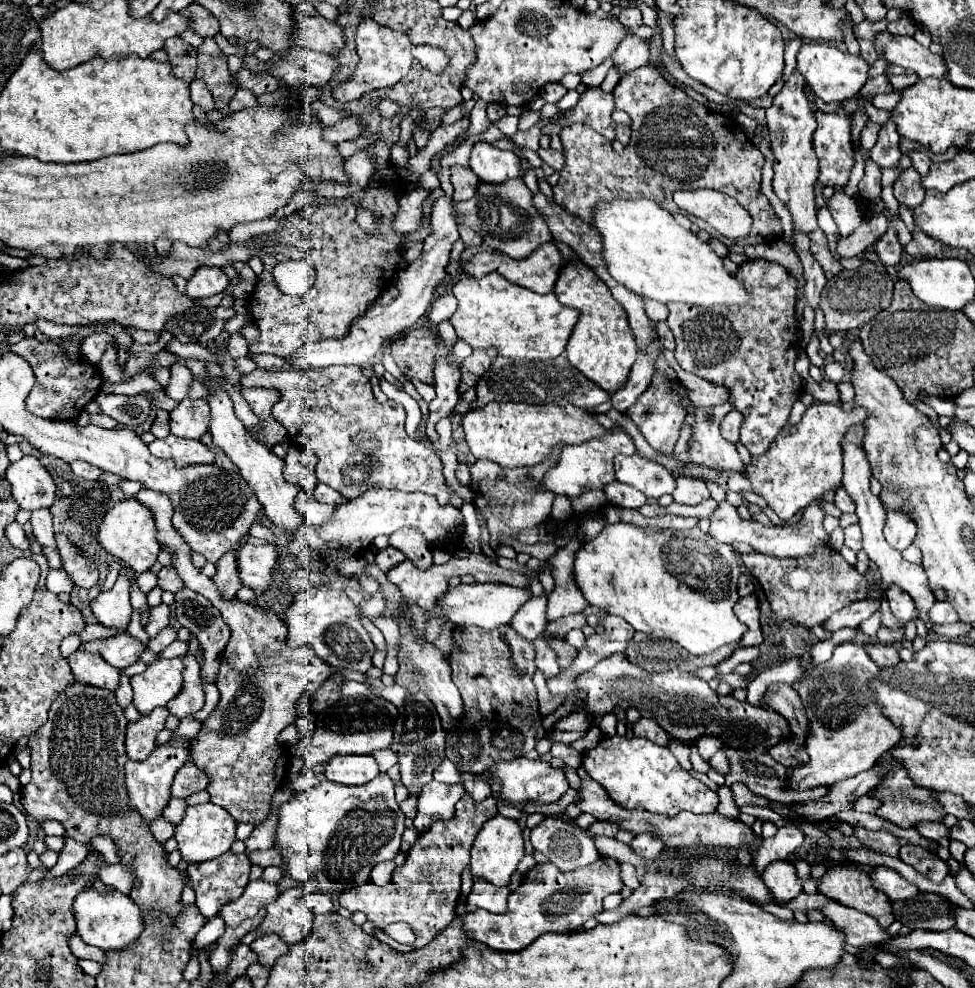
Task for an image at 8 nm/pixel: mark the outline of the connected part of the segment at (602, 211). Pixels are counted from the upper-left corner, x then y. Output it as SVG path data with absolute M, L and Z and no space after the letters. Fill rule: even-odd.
M612 200L600 202L594 214L594 228L604 242L604 260L616 282L644 298L662 304L682 302L694 306L746 306L750 292L722 264L722 258L692 230L684 230L670 212L654 200Z

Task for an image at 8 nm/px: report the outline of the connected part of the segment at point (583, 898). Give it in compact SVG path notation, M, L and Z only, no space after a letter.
M600 856L594 864L574 872L560 872L552 862L536 864L524 874L518 890L510 894L508 912L504 916L490 914L486 910L474 910L464 918L464 930L468 936L492 950L518 952L530 946L540 934L566 934L582 928L588 918L602 912L604 896L620 892L622 888L624 882L620 878L620 864L608 856Z

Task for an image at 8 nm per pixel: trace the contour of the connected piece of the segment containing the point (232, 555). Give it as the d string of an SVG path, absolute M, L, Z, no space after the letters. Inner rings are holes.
M236 544L216 564L216 576L214 576L214 580L216 580L220 592L226 598L234 598L236 592L242 588L242 580L238 580L238 562L236 562L236 554L238 554L240 546L242 544Z

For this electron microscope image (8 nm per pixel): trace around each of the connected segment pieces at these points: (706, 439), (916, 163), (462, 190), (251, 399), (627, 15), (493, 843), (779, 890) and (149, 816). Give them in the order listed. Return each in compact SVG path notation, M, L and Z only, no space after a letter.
M682 394L678 396L680 404L684 404L688 408L688 414L694 418L694 422L690 424L690 440L688 440L688 456L690 456L690 462L692 464L700 464L700 466L706 466L706 468L712 468L712 470L736 470L736 472L742 472L746 474L746 466L738 454L738 448L736 444L724 440L718 432L718 426L720 426L720 420L724 418L724 414L728 414L732 410L732 406L726 402L726 404L720 404L720 406L712 406L712 408L696 408L692 404L692 400L688 398L688 394Z
M908 150L908 156L910 156L910 160L912 160L914 170L916 170L920 176L926 176L926 172L930 170L932 160L930 160L922 150Z
M452 166L450 168L450 182L454 186L456 200L470 200L476 194L476 184L480 182L480 178L470 168Z
M240 388L240 390L258 418L272 418L270 408L278 402L278 392L266 388Z
M628 8L628 10L622 10L620 12L620 22L626 26L626 28L638 28L638 26L642 26L644 24L644 20L642 20L642 12L640 12L640 8Z
M496 814L490 820L486 820L486 824L482 826L482 830L476 836L476 842L472 844L470 870L472 870L472 876L484 878L494 886L506 886L510 882L510 876L516 870L518 862L522 860L522 856L524 856L522 828L516 824L516 820Z
M788 860L768 864L762 874L762 880L766 880L770 896L774 896L774 902L780 906L790 904L802 892L802 884L796 876L796 866Z
M172 736L172 740L168 744L156 746L152 750L152 754L142 760L128 760L126 762L126 788L128 788L128 796L130 796L130 804L134 810L142 812L142 818L146 822L154 820L156 816L162 814L162 810L168 804L170 798L170 784L174 780L174 774L186 764L190 762L190 738L182 738L182 736Z

